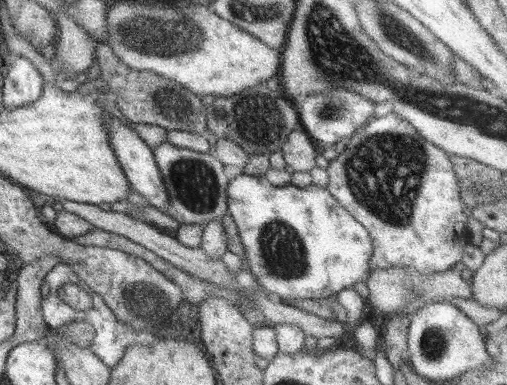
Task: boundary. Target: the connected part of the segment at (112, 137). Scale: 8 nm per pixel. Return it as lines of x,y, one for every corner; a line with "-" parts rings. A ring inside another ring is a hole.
107,112
107,117
103,122
107,126
109,146
113,148
113,152
117,155
117,161
121,164
123,174
127,177
130,187
133,187
135,192
141,193
151,206
163,211
169,205
169,193
167,193
167,187
165,187
163,176
157,167
151,147
133,129
110,113

